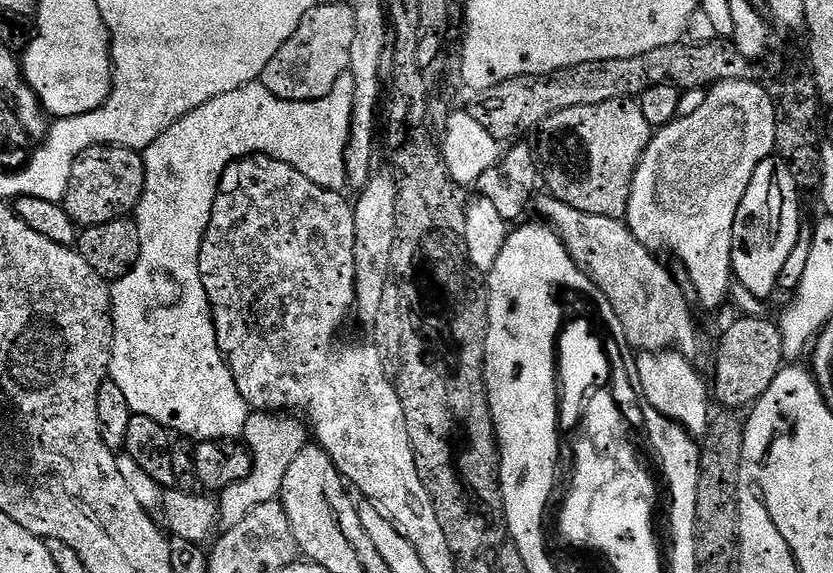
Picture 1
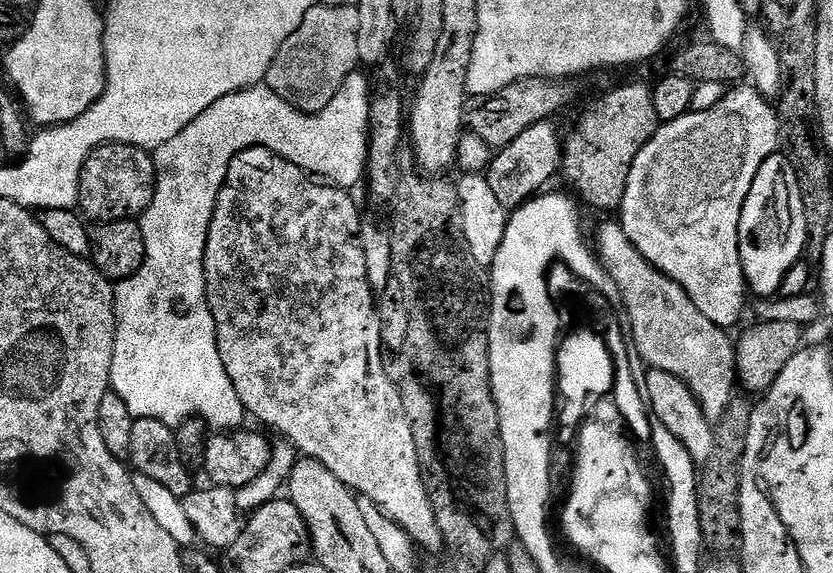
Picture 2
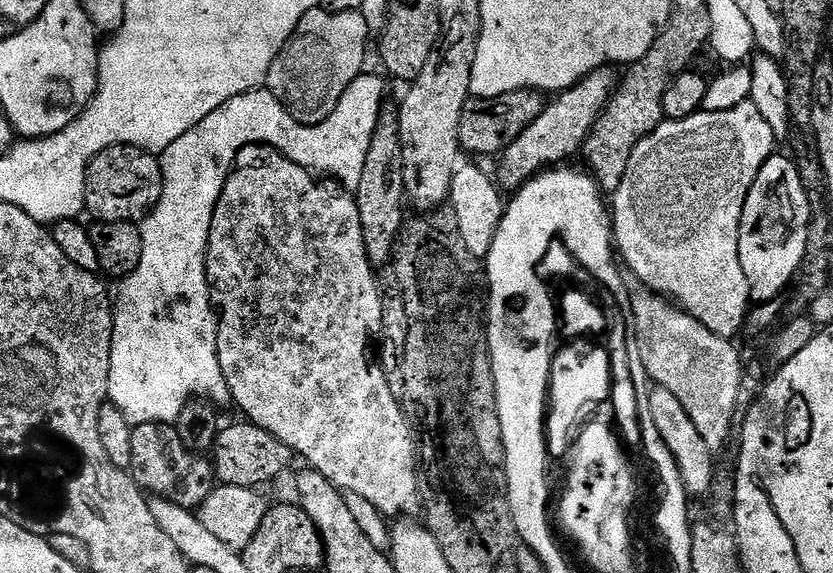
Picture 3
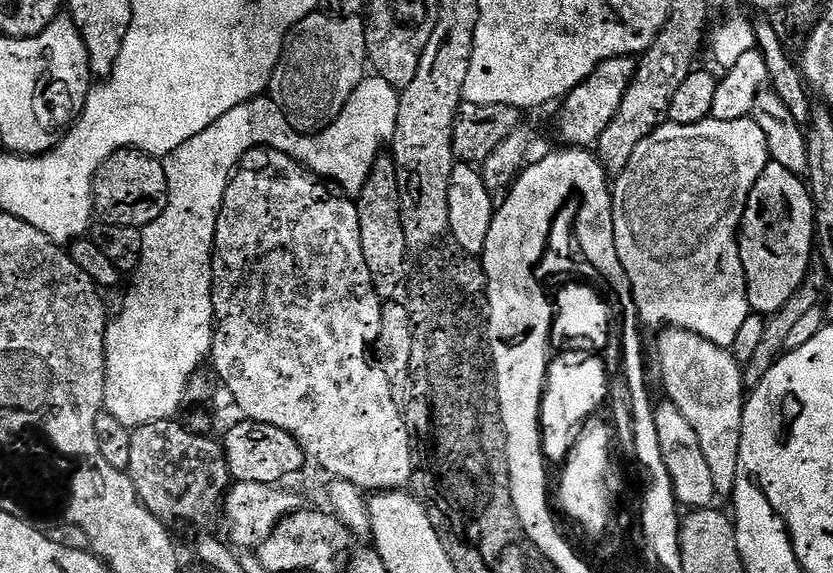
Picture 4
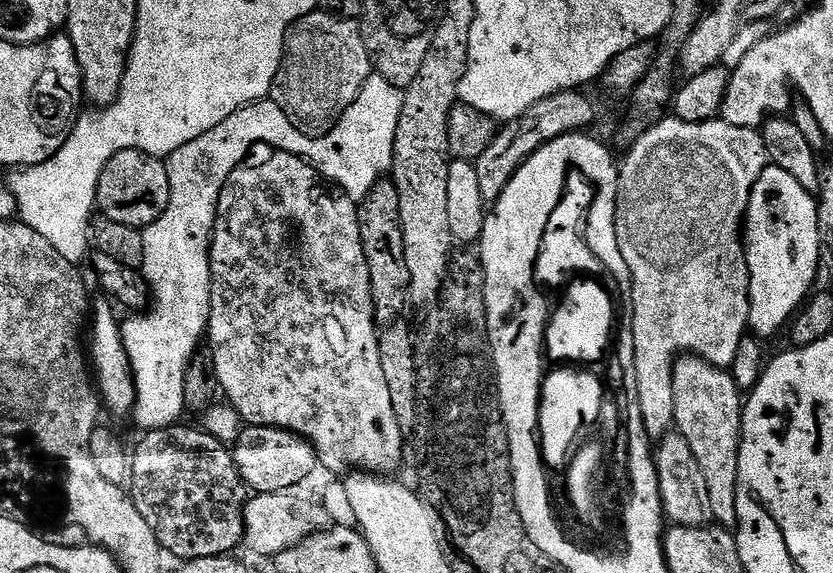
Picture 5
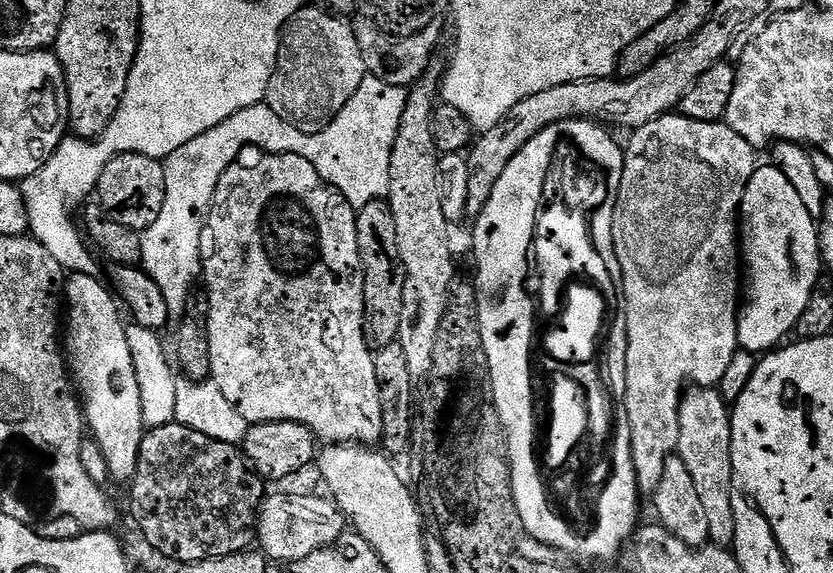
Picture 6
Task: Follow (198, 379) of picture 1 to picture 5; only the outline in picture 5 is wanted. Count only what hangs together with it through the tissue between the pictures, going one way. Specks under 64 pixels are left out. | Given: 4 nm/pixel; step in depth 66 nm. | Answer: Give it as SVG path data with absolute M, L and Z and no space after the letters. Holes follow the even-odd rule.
M373 74L362 86L358 98L354 98L352 105L344 111L334 130L330 130L324 136L313 138L302 135L290 122L290 118L282 114L282 110L275 102L271 98L265 98L238 109L234 114L230 114L230 118L226 118L226 122L218 122L214 130L206 130L202 138L194 138L194 142L186 142L186 146L178 146L178 150L174 150L167 156L170 202L161 216L148 228L143 229L142 275L150 289L150 307L144 311L149 310L149 312L141 311L139 314L129 315L132 317L128 321L126 319L123 321L120 330L128 361L132 367L132 378L136 383L134 417L136 416L136 424L140 430L171 428L179 421L176 419L180 415L185 415L184 372L205 339L212 309L212 263L208 254L212 251L212 231L216 225L218 202L230 174L249 159L248 151L255 144L264 144L267 140L272 140L273 149L291 152L294 156L303 156L325 180L341 188L352 200L359 202L366 198L376 183L389 175L403 101L404 92L401 89L386 82L386 78Z

